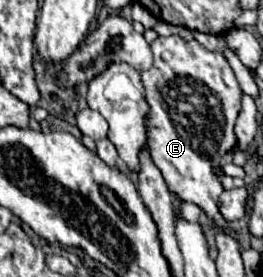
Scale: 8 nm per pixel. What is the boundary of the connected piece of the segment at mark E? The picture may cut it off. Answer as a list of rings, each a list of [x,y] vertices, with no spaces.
[[[178,36],[158,38],[151,45],[154,56],[152,68],[140,72],[144,90],[146,90],[146,102],[150,106],[146,114],[146,128],[148,128],[148,150],[152,154],[154,164],[160,168],[168,188],[172,194],[182,198],[184,202],[198,204],[208,218],[218,226],[218,230],[226,228],[226,220],[218,212],[218,196],[222,194],[222,184],[214,176],[214,168],[218,168],[220,156],[230,152],[236,146],[236,134],[234,124],[240,114],[240,86],[236,82],[236,76],[226,62],[226,58],[220,52],[210,52],[200,42],[190,40],[184,42]]]

